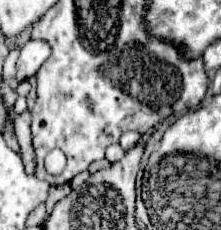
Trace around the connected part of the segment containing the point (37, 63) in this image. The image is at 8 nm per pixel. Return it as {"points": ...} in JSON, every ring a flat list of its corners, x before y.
{"points":[[29,39,29,43,25,43,21,47,21,55,17,61,17,81,25,81,29,77,33,77,39,67,43,65,43,61,49,57,51,49,45,41,41,39]]}

